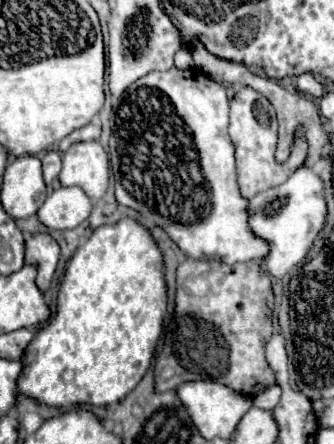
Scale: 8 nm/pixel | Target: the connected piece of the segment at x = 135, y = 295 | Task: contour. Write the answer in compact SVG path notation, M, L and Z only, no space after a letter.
M124 218L114 226L100 226L92 232L92 236L86 240L86 244L82 244L76 254L70 258L70 268L66 266L64 272L64 280L60 284L58 290L58 302L56 302L56 316L50 318L50 322L46 326L42 326L36 334L36 338L28 344L28 348L22 354L22 364L24 370L18 378L18 392L36 400L38 404L50 406L50 408L70 408L70 406L82 406L82 404L92 404L92 406L110 406L114 402L120 402L124 396L128 396L136 384L142 380L142 376L146 374L152 358L154 358L154 350L156 350L156 342L160 338L162 332L162 322L164 322L164 314L166 314L166 282L164 282L164 260L162 260L162 252L158 250L152 234L140 226L138 222Z

